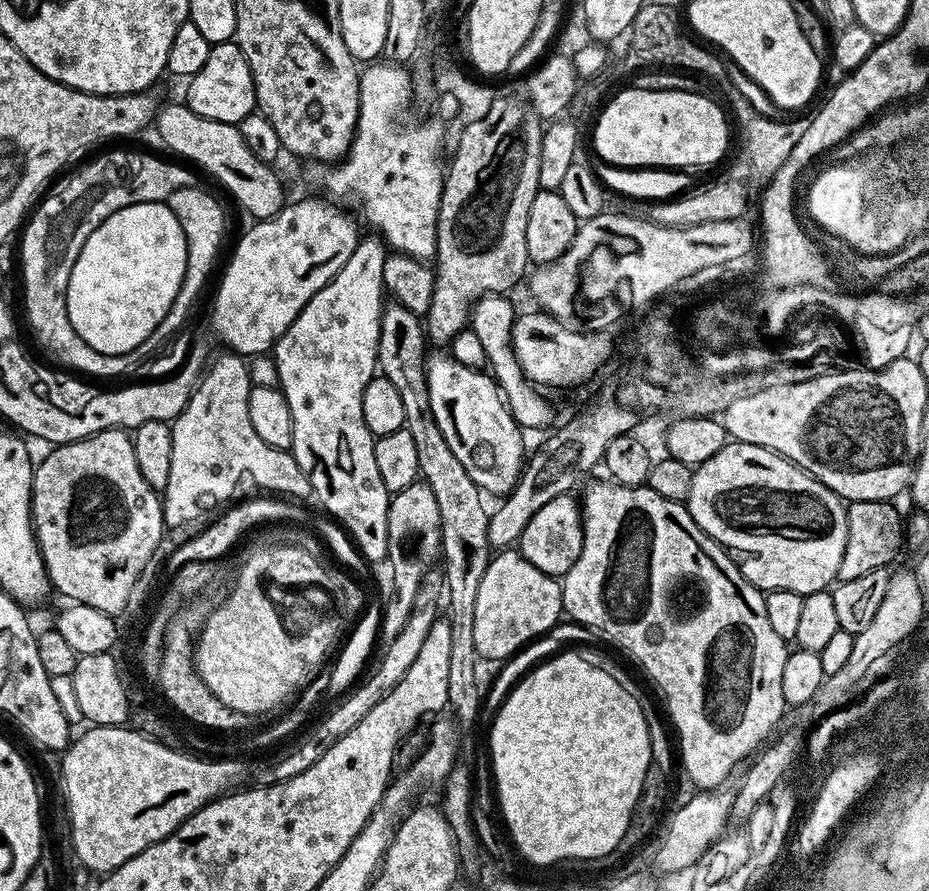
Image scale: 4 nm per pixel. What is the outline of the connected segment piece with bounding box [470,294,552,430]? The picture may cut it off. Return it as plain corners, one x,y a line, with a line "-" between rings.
493,294
476,301
472,306
470,330
474,334
478,334
478,342
482,342
482,350
486,350
486,364
490,369
490,375
496,381
516,423
524,430
544,428
552,420
552,408
536,393
539,391
526,379
512,352
512,327
518,312
517,309
512,309
508,298
504,294

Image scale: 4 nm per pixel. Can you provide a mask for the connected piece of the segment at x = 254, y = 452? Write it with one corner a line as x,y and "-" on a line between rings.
224,354
216,361
207,365
206,371
201,375
199,384
192,391
192,397
182,414
171,421
172,449
170,450
170,482
166,482
162,493
164,506
164,522
169,529
180,528
199,516
204,516
208,508
216,508
224,504
240,488
243,480
249,480
260,488
265,488
268,494
283,494
288,498
313,495
310,482
306,474
298,466
291,451
275,448
254,431
250,426
250,406
248,399
254,387
252,379
248,377
248,366
245,357
239,354

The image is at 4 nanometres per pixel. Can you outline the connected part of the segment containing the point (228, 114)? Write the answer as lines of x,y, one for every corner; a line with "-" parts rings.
234,42
212,45
210,58
206,58
206,66
202,66
198,74
190,77
187,84
186,103
194,110
194,114
202,118
239,125
240,120
253,115
256,108
254,78
242,50

